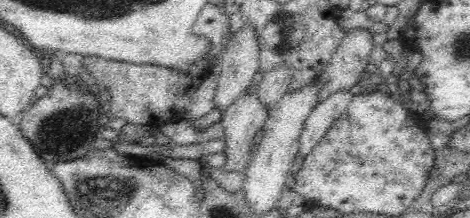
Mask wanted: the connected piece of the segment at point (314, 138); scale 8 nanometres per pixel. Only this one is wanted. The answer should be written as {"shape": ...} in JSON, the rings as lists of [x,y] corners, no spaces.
{"shape":[[[355,90],[337,91],[312,108],[300,134],[298,155],[306,159],[312,153],[334,121],[346,111],[354,94]]]}

